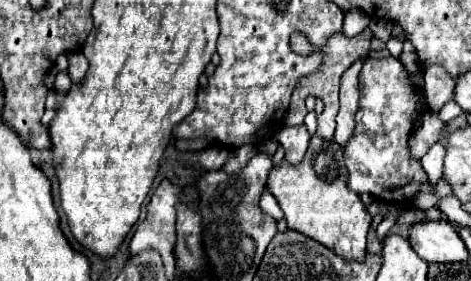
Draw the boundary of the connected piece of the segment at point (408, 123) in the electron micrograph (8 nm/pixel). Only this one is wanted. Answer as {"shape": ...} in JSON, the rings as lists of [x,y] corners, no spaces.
{"shape":[[[396,57],[364,59],[360,71],[360,109],[356,113],[356,129],[344,149],[344,163],[350,173],[348,187],[354,193],[370,193],[380,201],[398,201],[402,209],[414,209],[414,197],[422,191],[428,191],[438,199],[452,195],[452,187],[444,183],[444,177],[432,185],[422,161],[410,155],[410,137],[418,123],[416,109],[420,103],[420,91]]]}

